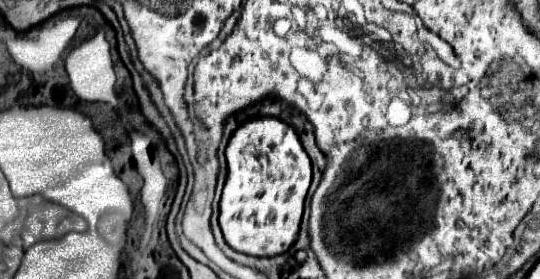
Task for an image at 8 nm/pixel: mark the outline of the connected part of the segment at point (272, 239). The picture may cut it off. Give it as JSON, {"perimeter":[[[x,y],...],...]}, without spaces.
{"perimeter":[[[256,117],[240,123],[226,145],[228,175],[220,199],[220,229],[238,253],[274,257],[296,241],[304,199],[312,179],[312,163],[292,125],[276,117]]]}

